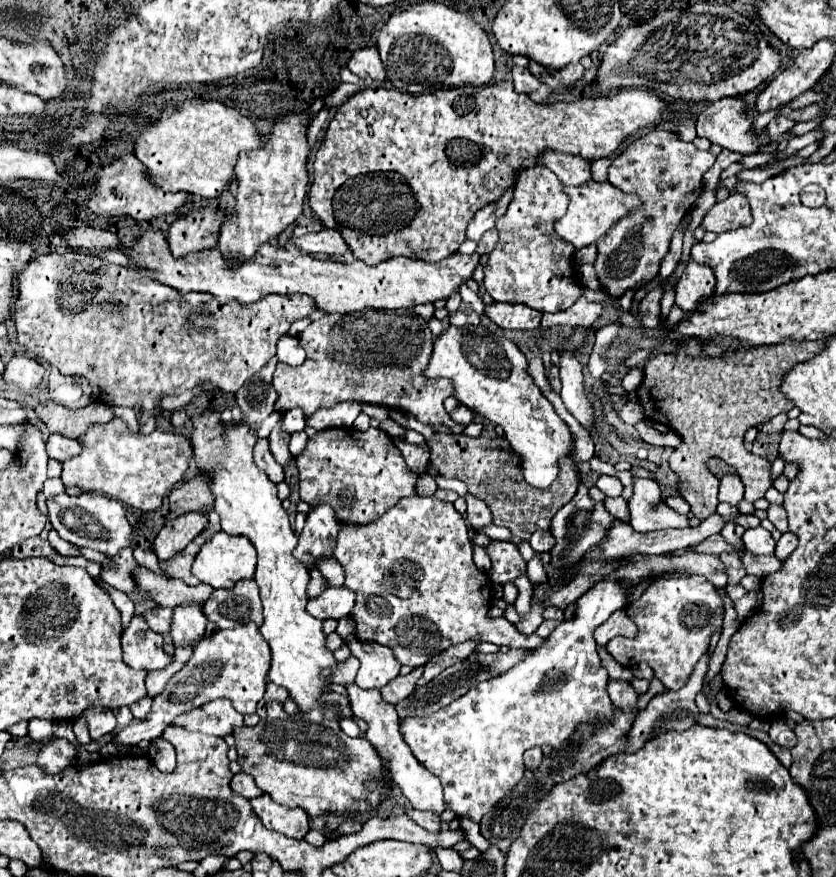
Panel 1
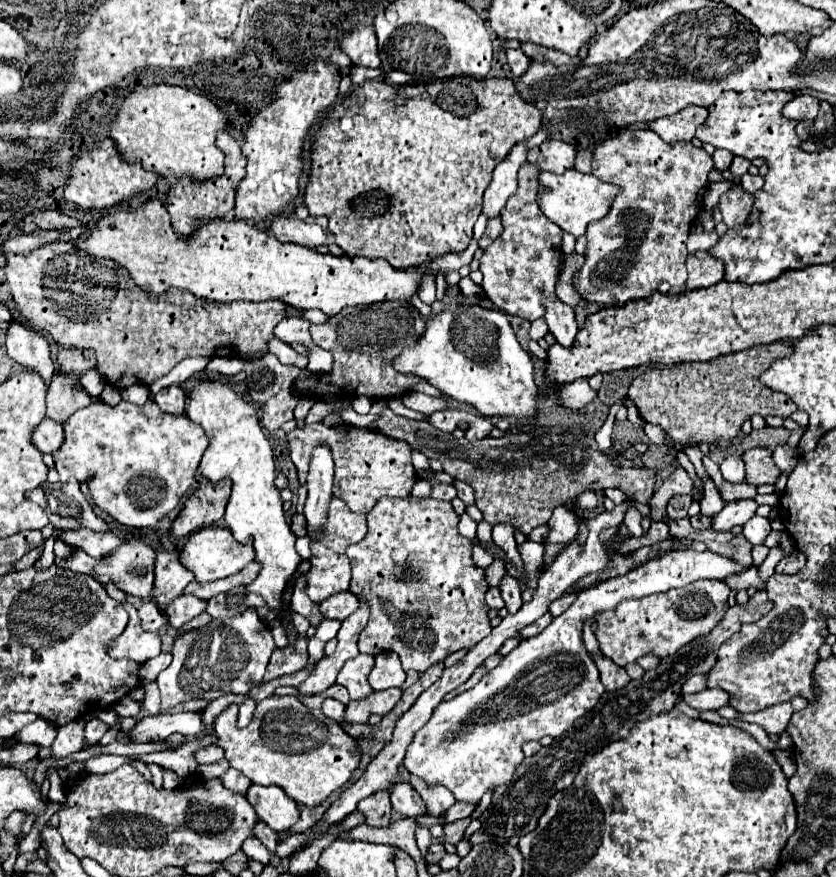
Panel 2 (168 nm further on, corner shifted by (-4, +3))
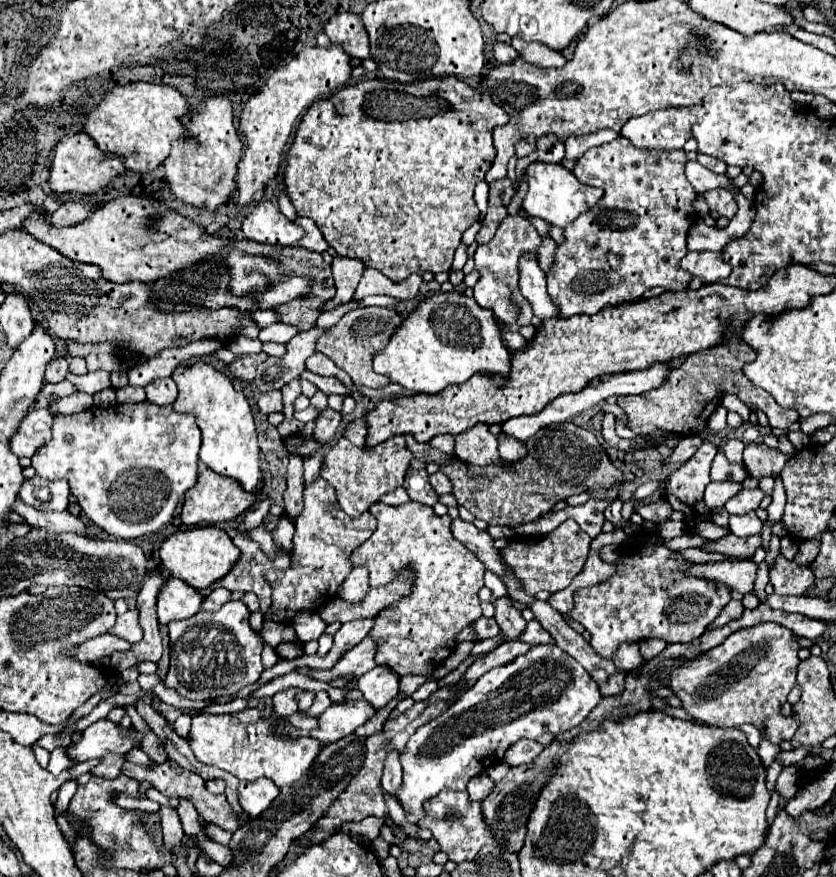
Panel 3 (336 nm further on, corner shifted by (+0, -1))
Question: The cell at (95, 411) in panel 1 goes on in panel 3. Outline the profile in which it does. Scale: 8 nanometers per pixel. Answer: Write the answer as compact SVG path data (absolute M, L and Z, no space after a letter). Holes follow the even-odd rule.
M54 358L48 366L46 366L46 382L62 382L66 380L68 374L68 360L66 358Z

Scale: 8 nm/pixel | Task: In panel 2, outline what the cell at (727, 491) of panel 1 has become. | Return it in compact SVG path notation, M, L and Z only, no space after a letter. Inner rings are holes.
M726 456L722 462L720 462L720 472L724 476L724 480L728 482L742 482L744 480L744 462L740 456Z

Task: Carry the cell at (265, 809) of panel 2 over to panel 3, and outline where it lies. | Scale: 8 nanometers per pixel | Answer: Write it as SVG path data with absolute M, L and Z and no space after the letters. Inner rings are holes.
M260 778L254 784L240 782L238 786L238 800L252 818L258 818L262 812L266 812L278 794L278 786L274 786L274 782L268 778Z

